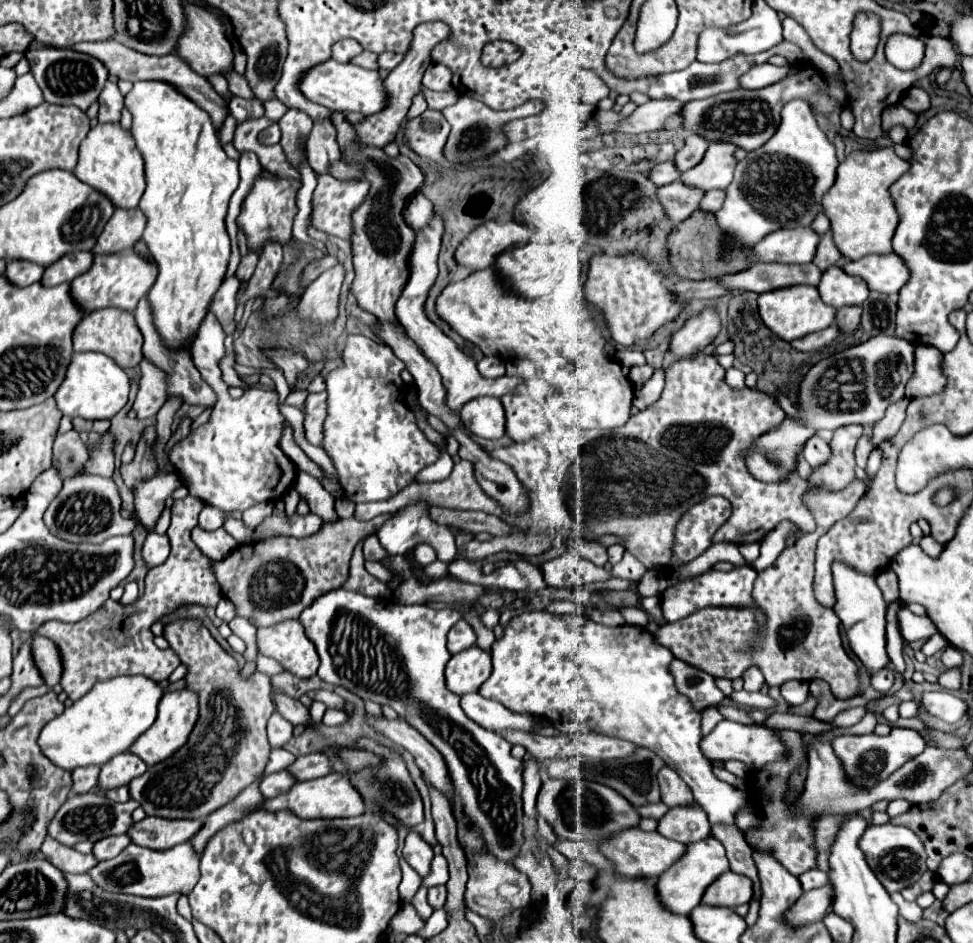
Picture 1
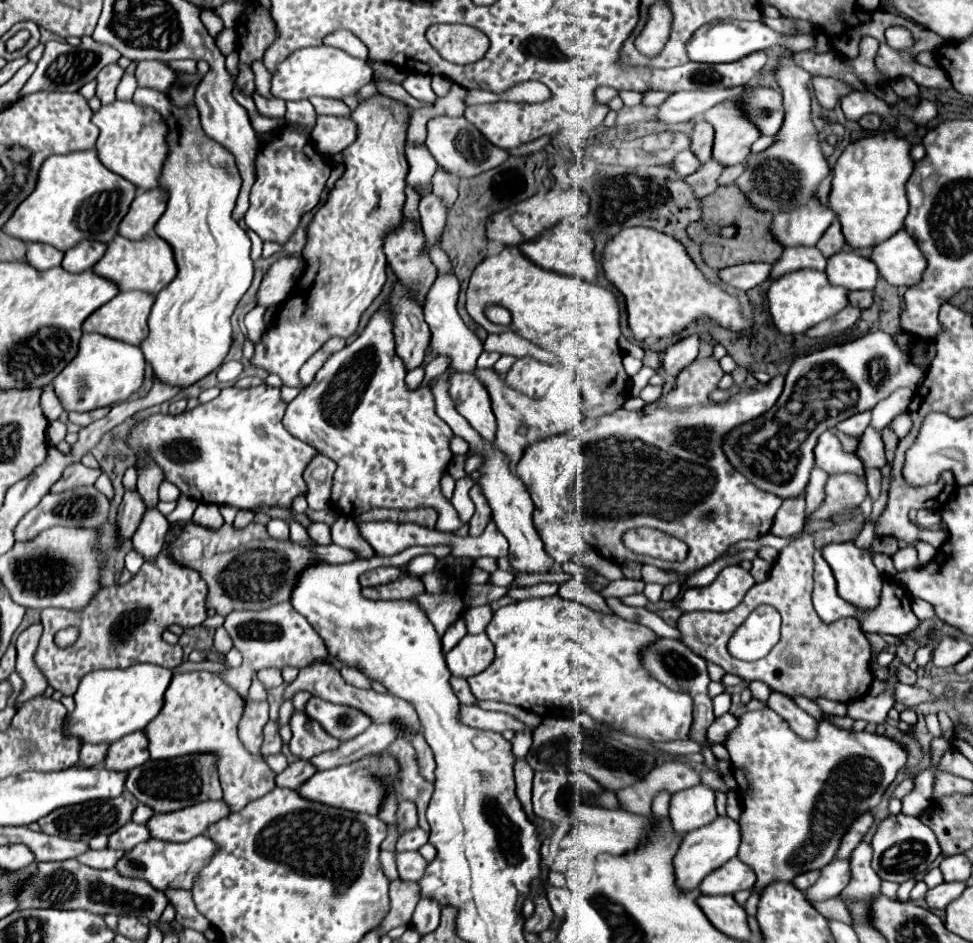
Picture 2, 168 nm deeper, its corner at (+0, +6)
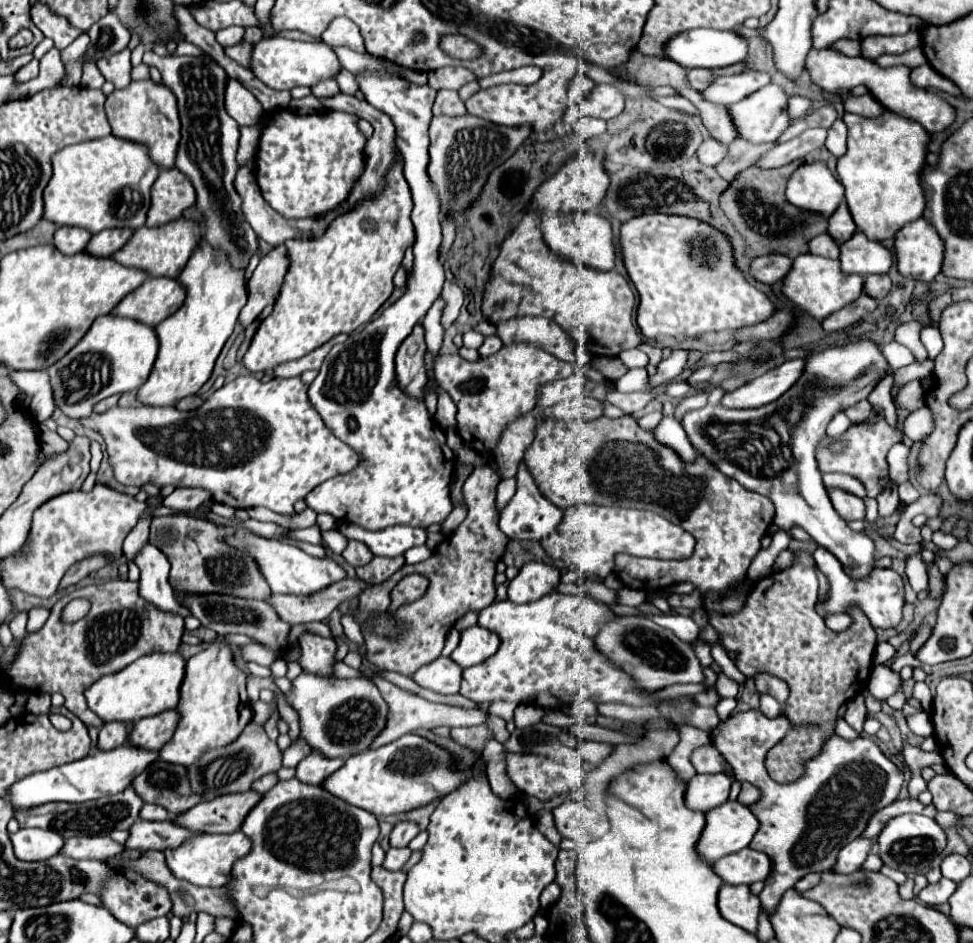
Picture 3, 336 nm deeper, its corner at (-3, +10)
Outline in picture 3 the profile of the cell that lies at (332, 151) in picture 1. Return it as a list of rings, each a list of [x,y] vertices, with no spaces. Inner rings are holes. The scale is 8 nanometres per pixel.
[[[325,79],[325,81],[319,81],[317,85],[313,85],[311,91],[315,97],[331,97],[339,91],[339,87],[337,87],[335,79]]]

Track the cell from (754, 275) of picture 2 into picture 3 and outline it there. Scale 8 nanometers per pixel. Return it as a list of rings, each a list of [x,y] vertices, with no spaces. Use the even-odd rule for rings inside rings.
[[[765,255],[765,257],[757,257],[751,263],[751,275],[767,285],[779,283],[785,279],[785,275],[791,271],[793,267],[793,259],[785,257],[785,255]]]

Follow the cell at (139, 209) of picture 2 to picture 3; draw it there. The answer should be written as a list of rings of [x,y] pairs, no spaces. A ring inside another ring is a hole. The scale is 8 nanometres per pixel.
[[[161,169],[151,189],[151,209],[147,213],[147,227],[157,227],[179,219],[183,211],[195,205],[195,189],[187,175],[179,169]]]

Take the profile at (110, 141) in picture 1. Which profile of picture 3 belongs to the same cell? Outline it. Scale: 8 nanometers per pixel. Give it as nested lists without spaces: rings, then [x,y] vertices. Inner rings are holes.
[[[151,79],[131,81],[125,89],[115,89],[107,97],[105,109],[107,109],[107,119],[111,123],[115,137],[133,139],[137,143],[149,145],[151,159],[155,159],[157,165],[173,167],[175,163],[173,157],[177,153],[177,145],[181,139],[181,133],[179,133],[181,123],[177,113],[177,101],[169,87],[165,87],[163,83],[153,83]]]

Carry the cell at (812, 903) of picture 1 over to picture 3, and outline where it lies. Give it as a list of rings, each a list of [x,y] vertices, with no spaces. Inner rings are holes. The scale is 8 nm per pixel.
[[[857,837],[855,841],[851,841],[849,845],[845,845],[839,853],[839,861],[835,863],[835,867],[831,871],[835,873],[853,873],[855,869],[859,869],[865,861],[865,857],[871,851],[871,845],[875,841],[873,839],[865,839],[865,837]]]

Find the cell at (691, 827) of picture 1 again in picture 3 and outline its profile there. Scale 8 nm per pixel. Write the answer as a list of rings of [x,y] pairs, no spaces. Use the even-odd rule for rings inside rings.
[[[713,773],[713,775],[695,775],[685,793],[685,803],[689,809],[695,811],[707,811],[727,801],[731,791],[731,777],[725,773]]]

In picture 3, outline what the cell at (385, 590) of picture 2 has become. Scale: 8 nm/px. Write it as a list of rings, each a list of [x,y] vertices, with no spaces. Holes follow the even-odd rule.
[[[341,579],[317,593],[311,593],[309,597],[271,593],[265,597],[265,603],[269,603],[275,609],[281,621],[287,621],[291,625],[323,621],[333,609],[339,607],[341,601],[359,597],[361,591],[367,587],[369,585],[359,579]]]

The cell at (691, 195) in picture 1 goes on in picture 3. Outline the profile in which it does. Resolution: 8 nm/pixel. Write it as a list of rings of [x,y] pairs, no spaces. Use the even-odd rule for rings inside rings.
[[[735,139],[729,145],[729,155],[727,161],[721,161],[715,169],[717,173],[725,179],[725,181],[733,181],[737,173],[745,171],[747,167],[755,165],[759,161],[759,157],[763,157],[767,151],[771,151],[775,147],[775,143],[763,143],[763,145],[753,145],[749,141],[743,139]]]

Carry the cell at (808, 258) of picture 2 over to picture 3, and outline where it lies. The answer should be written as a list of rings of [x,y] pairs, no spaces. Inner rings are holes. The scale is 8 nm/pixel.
[[[823,233],[823,235],[815,237],[809,243],[809,249],[811,249],[811,253],[821,255],[821,257],[829,257],[829,259],[837,259],[839,257],[839,243],[829,233]]]

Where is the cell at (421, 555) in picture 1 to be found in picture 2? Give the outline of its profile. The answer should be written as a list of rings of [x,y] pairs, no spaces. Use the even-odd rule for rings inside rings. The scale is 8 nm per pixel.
[[[432,553],[418,555],[418,557],[414,557],[414,559],[408,563],[408,571],[410,571],[410,575],[422,577],[422,575],[426,575],[426,573],[432,573],[432,571],[434,571],[436,561],[438,561],[438,559],[436,559]]]

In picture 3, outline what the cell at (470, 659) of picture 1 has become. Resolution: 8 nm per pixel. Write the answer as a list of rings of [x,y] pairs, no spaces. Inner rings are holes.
[[[473,625],[473,627],[461,631],[459,647],[451,653],[451,659],[461,667],[471,667],[471,665],[483,663],[497,649],[499,649],[497,633],[487,631],[485,627]]]

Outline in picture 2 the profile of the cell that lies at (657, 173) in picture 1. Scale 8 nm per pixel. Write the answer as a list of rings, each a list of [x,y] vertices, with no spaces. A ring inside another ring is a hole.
[[[682,151],[682,153],[678,153],[678,155],[674,157],[674,161],[672,161],[672,169],[674,169],[678,175],[682,175],[682,177],[694,173],[698,167],[700,167],[700,163],[696,161],[696,157],[694,157],[692,151]]]

